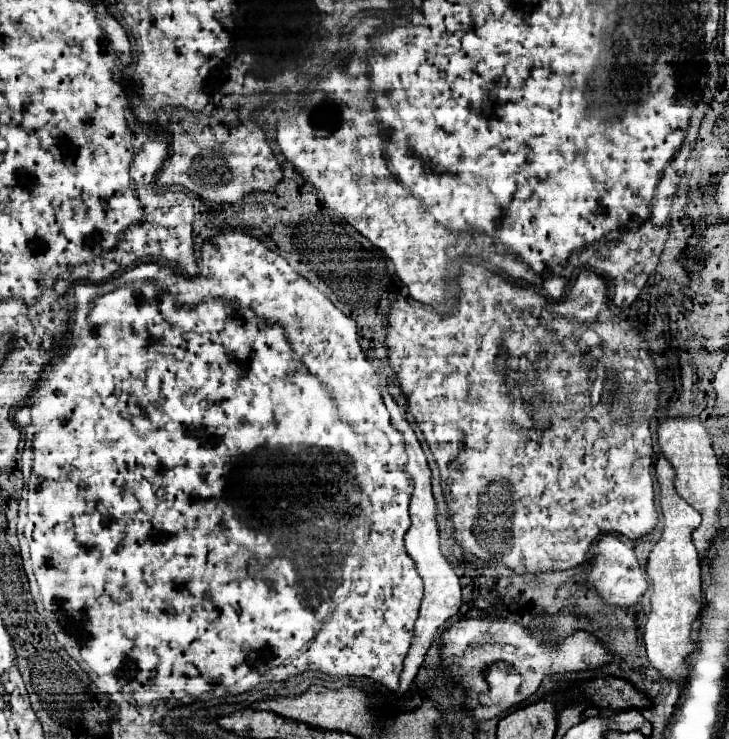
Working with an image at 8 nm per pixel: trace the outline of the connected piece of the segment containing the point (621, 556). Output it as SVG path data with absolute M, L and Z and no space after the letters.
M606 534L600 538L598 548L596 548L596 558L588 576L588 586L606 602L612 606L620 608L630 608L636 606L642 598L642 594L648 590L646 576L636 560L636 554L632 548L628 548L618 536Z

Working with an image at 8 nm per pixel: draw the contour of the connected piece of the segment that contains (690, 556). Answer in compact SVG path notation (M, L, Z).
M660 456L656 462L656 478L660 486L660 508L664 516L662 538L654 544L646 574L652 582L652 612L648 614L646 624L646 652L650 664L668 680L684 684L688 678L686 656L696 650L696 642L690 638L692 622L702 612L702 580L700 580L700 558L692 542L692 532L700 526L700 514L684 502L674 490L674 470L670 462Z

